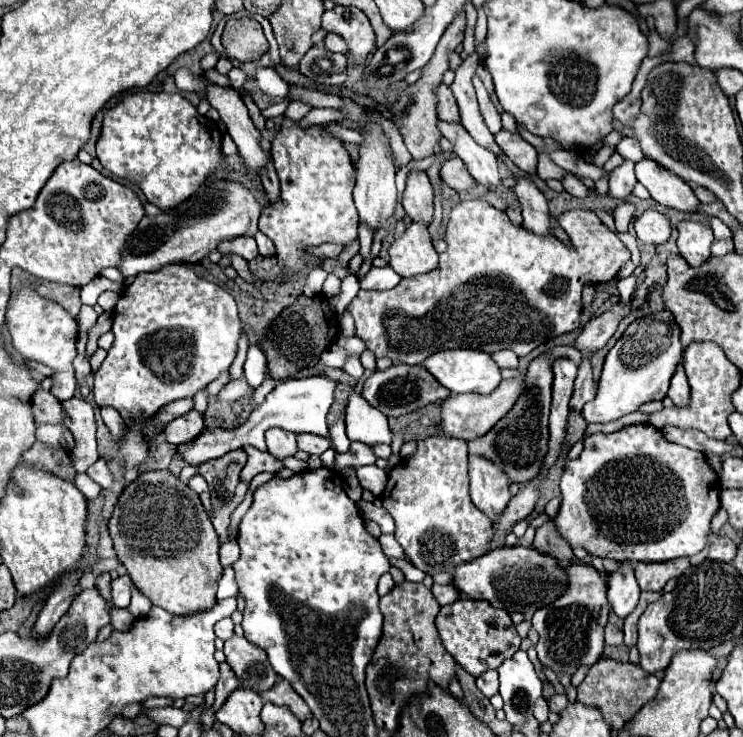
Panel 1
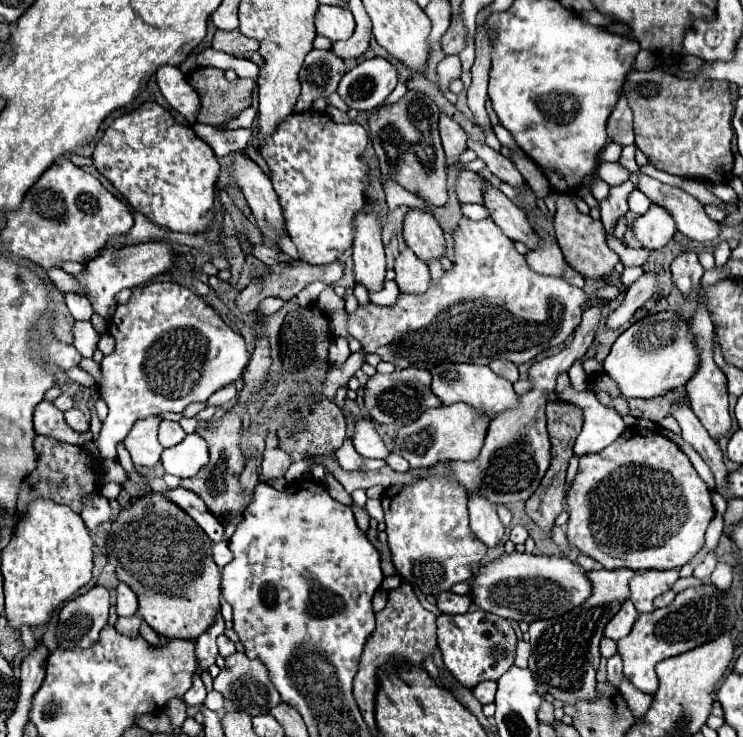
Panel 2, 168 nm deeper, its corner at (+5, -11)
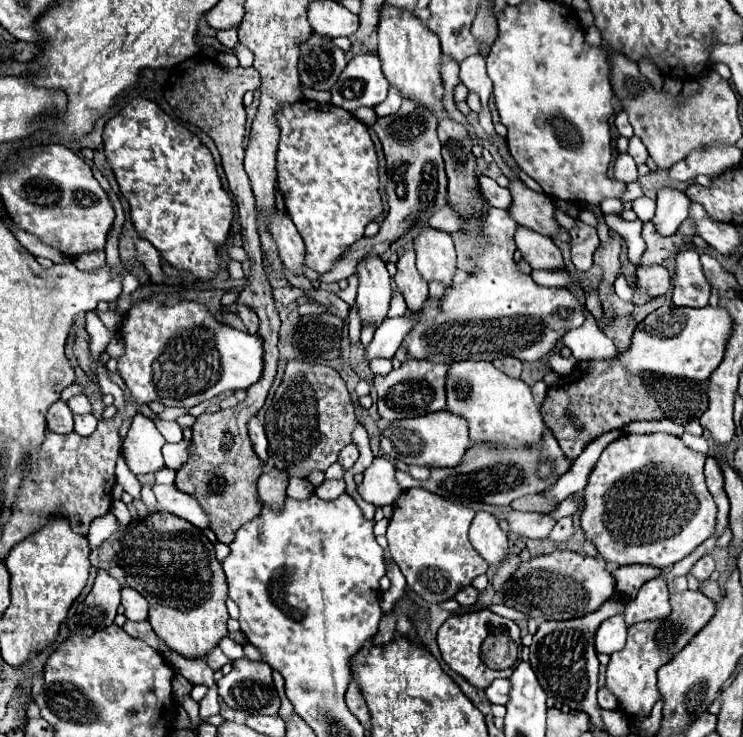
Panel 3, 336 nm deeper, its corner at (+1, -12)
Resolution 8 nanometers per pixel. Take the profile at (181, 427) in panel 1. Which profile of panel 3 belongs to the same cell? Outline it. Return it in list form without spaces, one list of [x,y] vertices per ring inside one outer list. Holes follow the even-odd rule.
[[[155,420],[157,430],[163,434],[163,438],[167,442],[181,442],[183,440],[183,432],[179,428],[177,422],[165,422],[165,420]]]

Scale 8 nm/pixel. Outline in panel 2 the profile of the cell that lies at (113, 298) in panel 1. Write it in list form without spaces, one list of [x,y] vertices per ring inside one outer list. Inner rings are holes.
[[[51,269],[51,271],[49,271],[49,279],[57,285],[57,289],[59,289],[61,293],[79,293],[79,295],[85,295],[85,293],[79,291],[77,279],[75,279],[73,275],[65,273],[63,269]]]

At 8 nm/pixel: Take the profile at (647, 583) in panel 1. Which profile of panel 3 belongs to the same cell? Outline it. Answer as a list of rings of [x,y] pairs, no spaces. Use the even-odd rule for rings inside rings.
[[[663,576],[645,582],[639,588],[637,598],[629,602],[627,608],[623,610],[627,626],[645,620],[665,620],[669,614],[671,614],[671,606],[669,606],[669,594]]]

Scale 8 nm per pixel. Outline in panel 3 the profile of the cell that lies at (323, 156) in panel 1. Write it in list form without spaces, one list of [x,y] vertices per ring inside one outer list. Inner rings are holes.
[[[299,100],[295,104],[283,104],[275,114],[277,126],[281,130],[279,150],[277,150],[277,184],[283,194],[285,212],[297,226],[305,240],[307,256],[305,264],[319,274],[333,268],[335,260],[363,238],[363,230],[369,222],[383,216],[383,202],[379,194],[379,174],[377,174],[377,154],[369,130],[351,112],[337,108],[333,104],[319,104],[313,100]]]

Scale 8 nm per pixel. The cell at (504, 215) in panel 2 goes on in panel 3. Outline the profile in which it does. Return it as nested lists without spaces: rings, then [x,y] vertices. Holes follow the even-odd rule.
[[[519,226],[515,232],[515,244],[521,252],[523,260],[537,270],[567,270],[559,248],[553,244],[551,238],[541,236],[529,228]]]

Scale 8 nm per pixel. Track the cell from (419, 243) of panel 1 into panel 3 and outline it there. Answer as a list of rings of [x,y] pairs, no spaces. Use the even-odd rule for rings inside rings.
[[[407,250],[397,260],[397,274],[393,276],[399,292],[407,302],[407,310],[417,312],[427,300],[427,282],[421,280],[421,274],[415,268],[415,252]]]

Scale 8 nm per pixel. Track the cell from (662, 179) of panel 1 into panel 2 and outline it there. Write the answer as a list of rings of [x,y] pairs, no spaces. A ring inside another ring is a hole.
[[[639,175],[639,191],[649,197],[651,203],[663,207],[675,219],[677,231],[695,241],[713,241],[719,235],[719,223],[711,221],[703,211],[703,205],[679,187],[665,185],[647,175]]]

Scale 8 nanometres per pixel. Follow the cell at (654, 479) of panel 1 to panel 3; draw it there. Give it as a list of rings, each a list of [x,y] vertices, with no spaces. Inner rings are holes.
[[[623,434],[621,438],[617,438],[615,442],[611,442],[597,466],[593,468],[591,476],[589,476],[589,484],[587,484],[587,490],[585,490],[585,508],[581,512],[581,528],[585,530],[585,536],[587,540],[591,540],[597,548],[599,548],[599,554],[607,560],[607,562],[617,562],[619,566],[623,564],[649,564],[649,566],[655,566],[655,568],[665,568],[665,566],[671,566],[679,560],[683,560],[689,552],[693,552],[701,542],[705,542],[711,534],[713,534],[713,528],[715,528],[715,502],[713,502],[713,496],[709,494],[707,486],[705,486],[705,474],[703,474],[703,464],[705,464],[705,456],[701,452],[695,452],[691,448],[687,448],[681,438],[677,436],[671,436],[671,434],[645,434],[645,436],[637,436],[637,434]]]

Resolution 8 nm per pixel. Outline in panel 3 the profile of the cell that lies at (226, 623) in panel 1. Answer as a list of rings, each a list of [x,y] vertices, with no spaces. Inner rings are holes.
[[[225,636],[221,642],[219,642],[219,648],[223,650],[223,654],[229,658],[229,660],[239,660],[243,658],[243,646],[233,642],[229,636]]]

